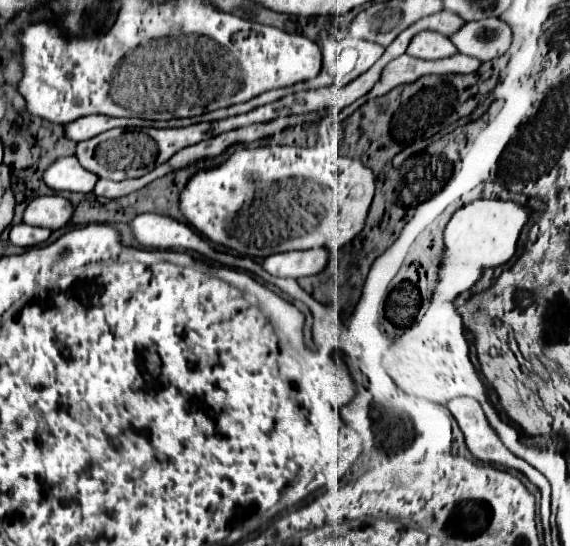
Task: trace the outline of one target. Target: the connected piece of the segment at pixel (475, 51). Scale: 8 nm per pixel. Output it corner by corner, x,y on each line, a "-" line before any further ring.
487,17
479,21
467,21
449,39
459,53
479,61
491,61
509,49
511,29
501,19

